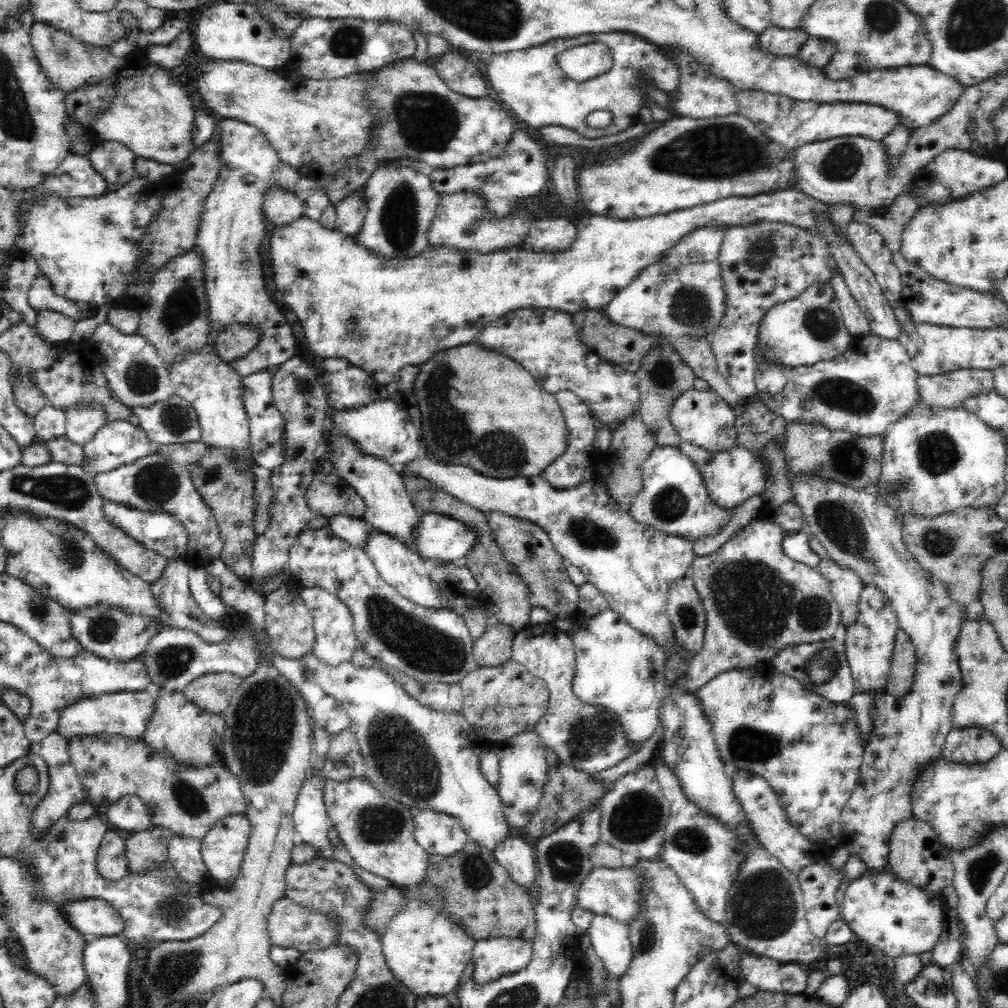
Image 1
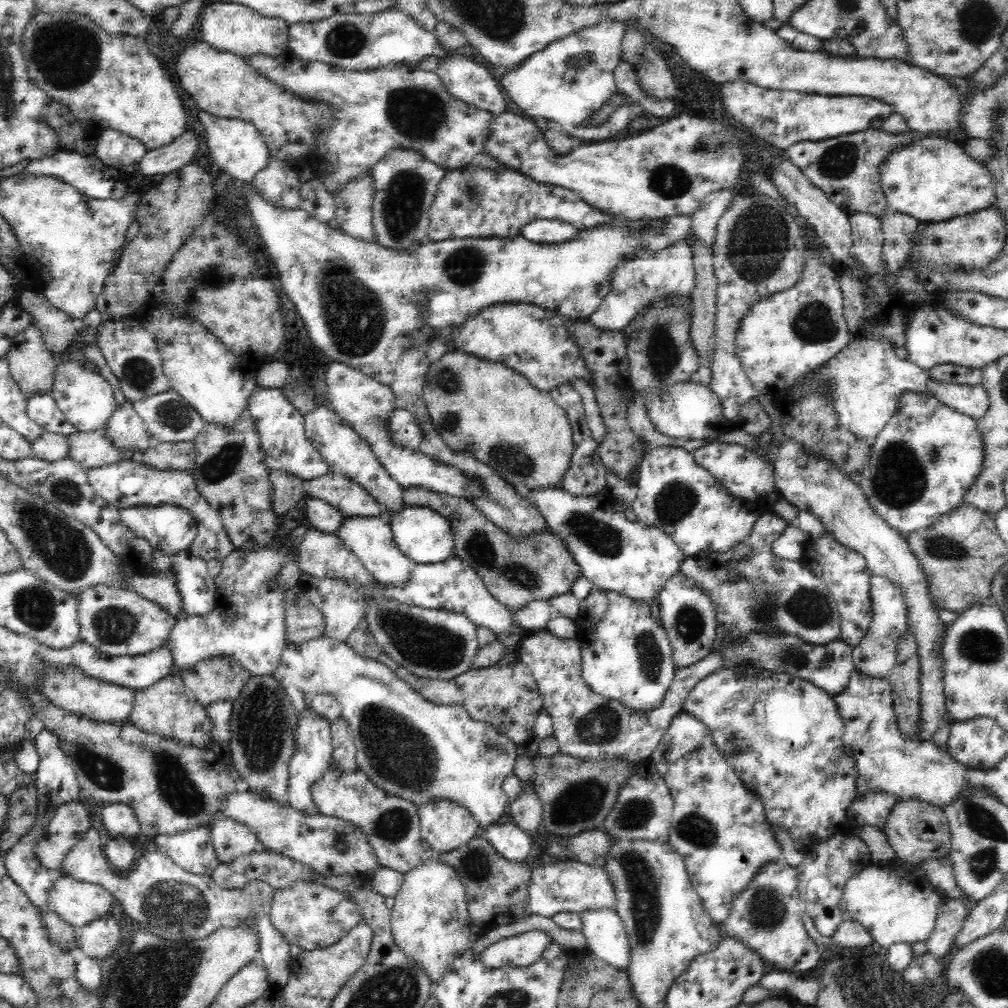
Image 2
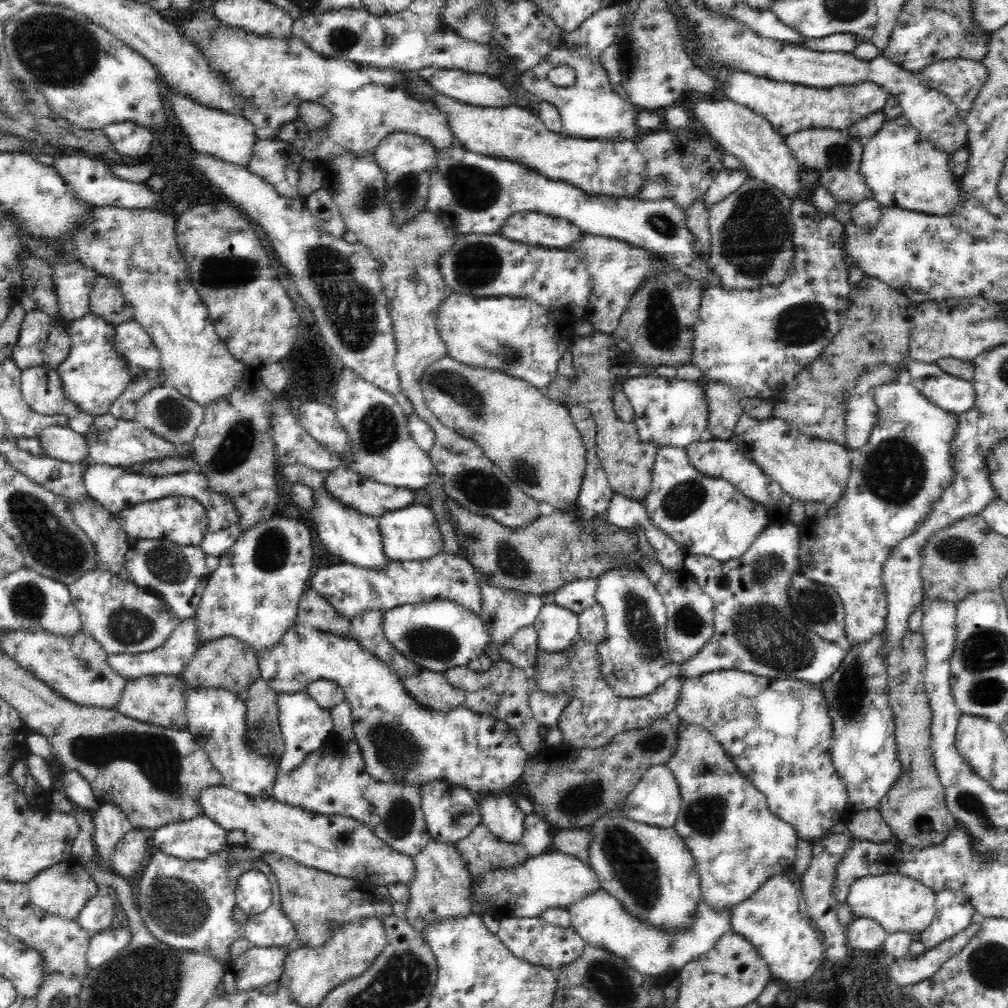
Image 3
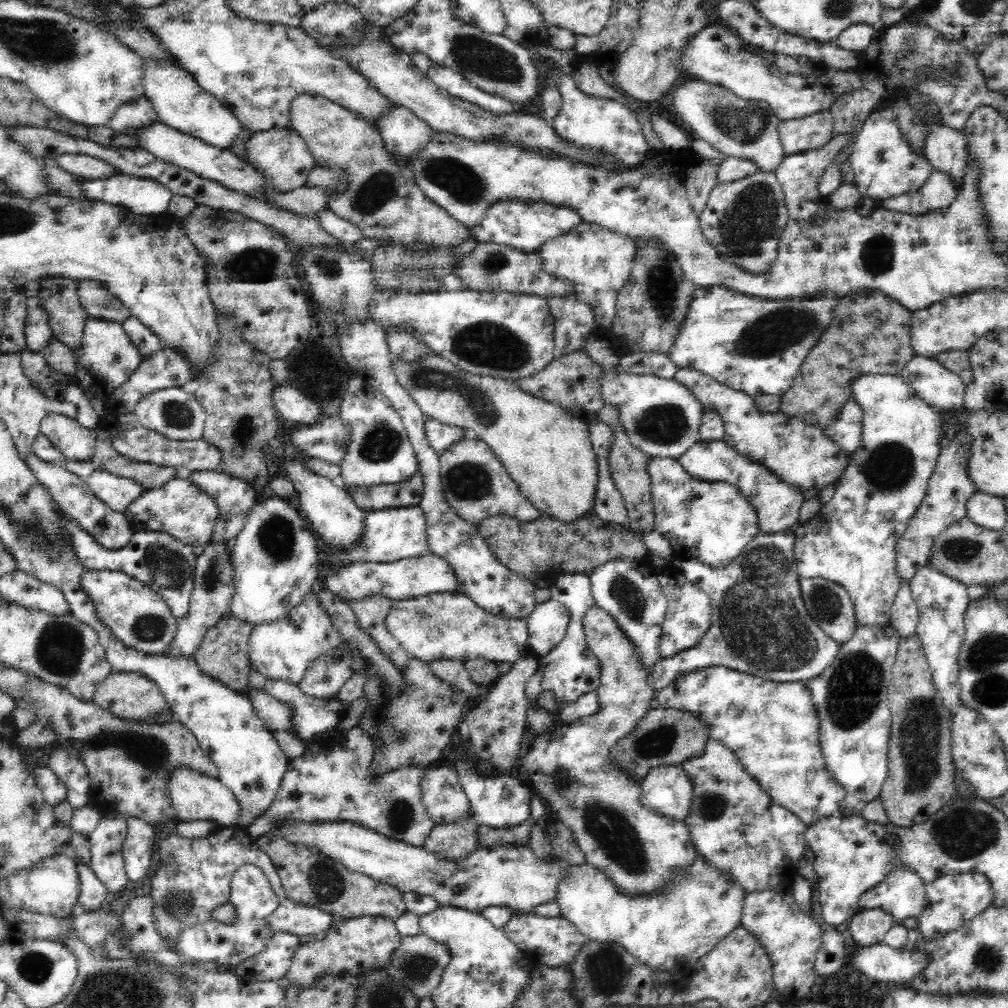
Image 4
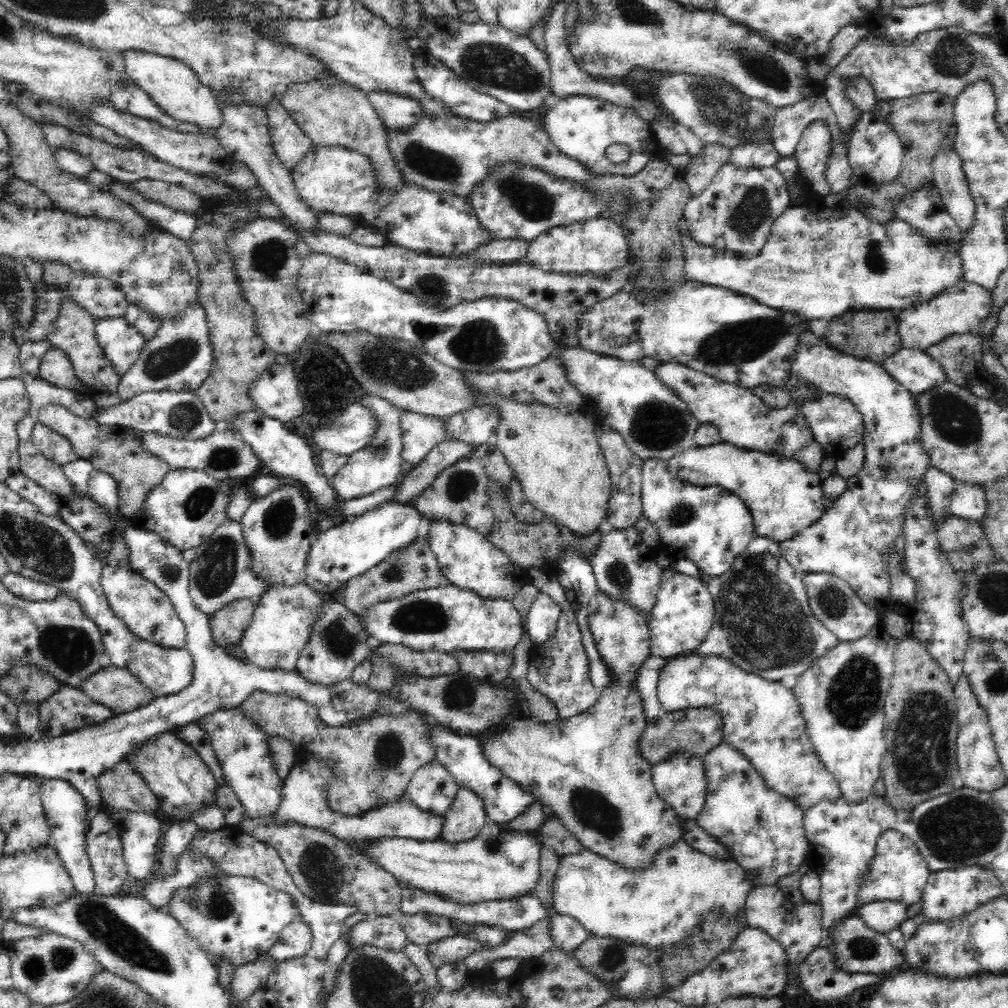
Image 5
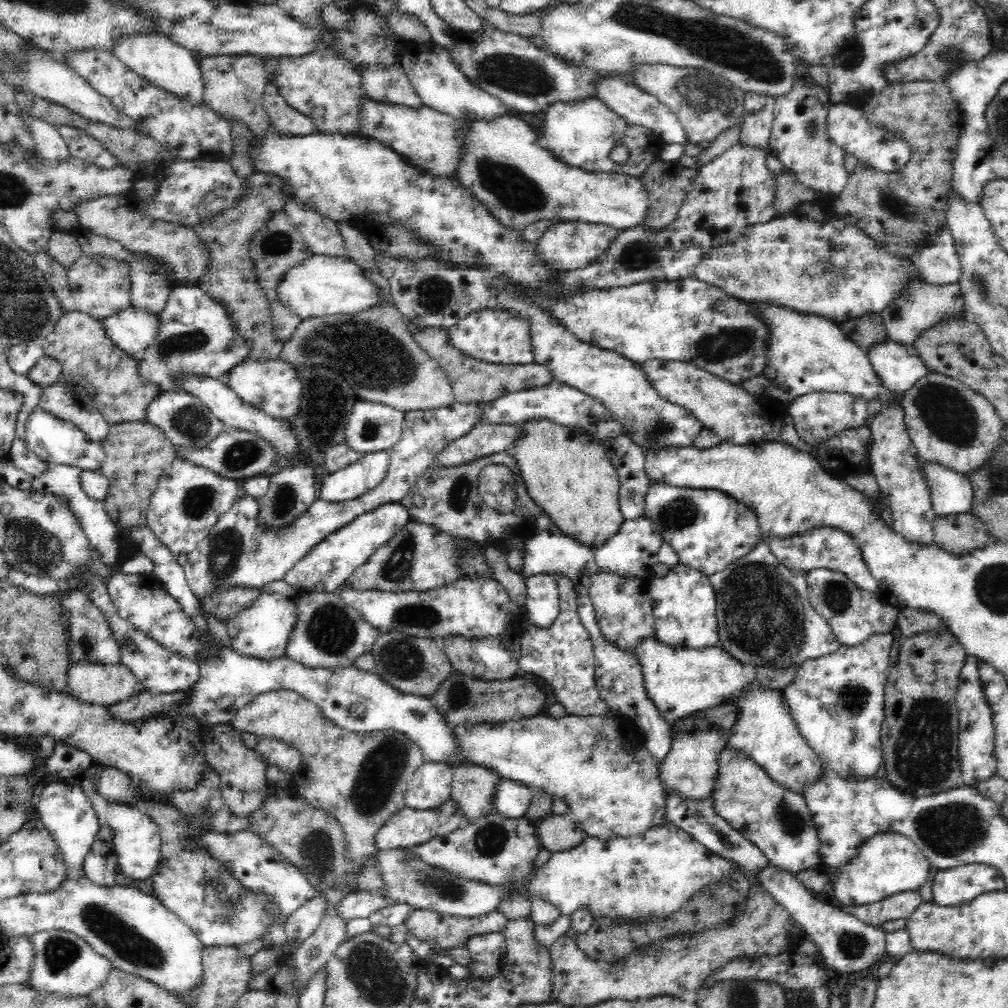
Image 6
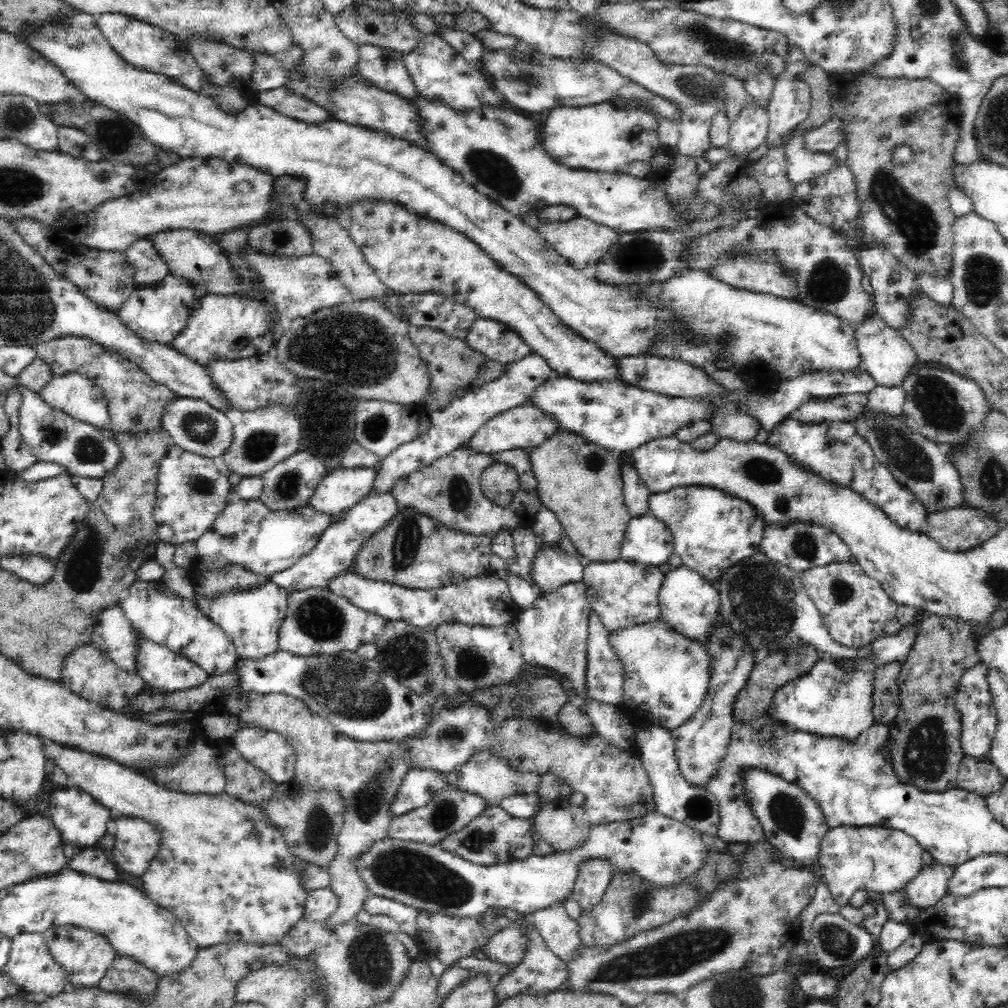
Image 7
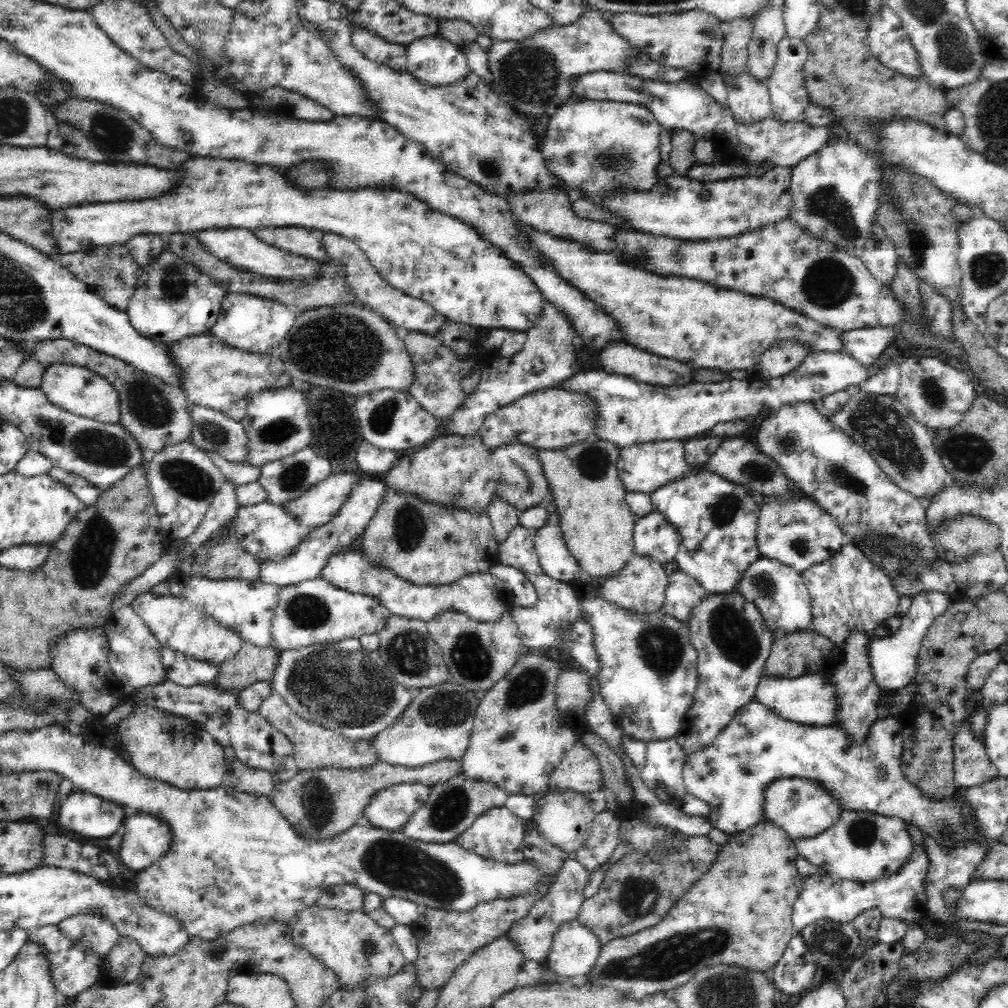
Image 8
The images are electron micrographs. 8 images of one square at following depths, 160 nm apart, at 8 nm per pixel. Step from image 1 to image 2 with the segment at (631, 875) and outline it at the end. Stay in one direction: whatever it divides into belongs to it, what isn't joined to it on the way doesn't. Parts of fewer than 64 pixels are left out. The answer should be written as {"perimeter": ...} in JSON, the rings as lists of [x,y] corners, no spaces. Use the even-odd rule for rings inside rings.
{"perimeter":[[[568,861],[567,863],[553,863],[534,867],[531,871],[531,881],[528,887],[529,914],[540,914],[540,916],[552,918],[559,912],[576,911],[583,913],[584,911],[595,911],[598,909],[612,909],[617,912],[617,908],[615,908],[616,895],[614,885],[604,867],[581,863],[580,861]]]}

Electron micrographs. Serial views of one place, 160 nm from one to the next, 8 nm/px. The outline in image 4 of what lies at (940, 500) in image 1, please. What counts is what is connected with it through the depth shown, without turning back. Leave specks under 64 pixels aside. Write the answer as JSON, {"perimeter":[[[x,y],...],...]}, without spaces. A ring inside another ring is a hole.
{"perimeter":[[[869,374],[860,375],[851,384],[853,395],[852,399],[856,401],[863,410],[863,433],[860,446],[850,453],[850,462],[844,471],[844,474],[837,480],[835,485],[834,497],[820,511],[805,524],[794,525],[796,531],[796,543],[794,543],[794,554],[797,563],[797,574],[802,578],[821,578],[834,582],[848,593],[854,607],[854,617],[856,617],[857,628],[862,626],[886,626],[891,622],[891,608],[895,601],[896,593],[901,587],[898,577],[896,577],[896,543],[906,532],[908,522],[912,520],[914,514],[918,512],[920,504],[926,496],[929,480],[934,474],[935,466],[941,451],[941,438],[943,437],[943,416],[942,411],[930,406],[925,400],[917,396],[916,391],[900,375],[891,374]]]}

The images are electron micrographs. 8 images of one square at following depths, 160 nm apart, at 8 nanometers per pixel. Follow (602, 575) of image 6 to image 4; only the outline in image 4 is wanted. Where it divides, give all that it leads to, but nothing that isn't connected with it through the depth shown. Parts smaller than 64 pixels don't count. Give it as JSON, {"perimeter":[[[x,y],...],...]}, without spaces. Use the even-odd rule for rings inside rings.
{"perimeter":[[[595,604],[582,616],[582,626],[586,643],[601,663],[600,684],[597,688],[599,711],[591,717],[578,719],[572,724],[554,726],[549,732],[539,734],[532,742],[528,752],[522,756],[520,770],[526,772],[528,780],[536,794],[548,800],[550,810],[557,814],[576,837],[580,850],[585,854],[585,862],[602,871],[614,887],[626,895],[659,895],[663,893],[682,873],[685,873],[698,858],[696,849],[690,838],[690,831],[684,821],[668,819],[654,813],[640,804],[639,782],[627,776],[620,769],[612,767],[610,748],[626,736],[634,724],[640,721],[650,710],[650,698],[656,695],[648,686],[648,675],[640,667],[640,655],[634,644],[624,635],[624,632],[608,615]],[[568,776],[565,787],[560,787],[557,780],[551,777]]]}

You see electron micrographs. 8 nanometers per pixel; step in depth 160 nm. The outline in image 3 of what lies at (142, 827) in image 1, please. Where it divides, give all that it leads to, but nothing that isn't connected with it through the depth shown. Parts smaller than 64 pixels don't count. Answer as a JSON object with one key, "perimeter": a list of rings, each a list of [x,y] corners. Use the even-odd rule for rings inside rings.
{"perimeter":[[[112,803],[99,805],[92,810],[92,813],[95,826],[93,841],[97,856],[100,856],[101,864],[109,868],[109,872],[113,872],[110,854],[118,841],[133,829],[132,823],[128,820],[125,812]]]}

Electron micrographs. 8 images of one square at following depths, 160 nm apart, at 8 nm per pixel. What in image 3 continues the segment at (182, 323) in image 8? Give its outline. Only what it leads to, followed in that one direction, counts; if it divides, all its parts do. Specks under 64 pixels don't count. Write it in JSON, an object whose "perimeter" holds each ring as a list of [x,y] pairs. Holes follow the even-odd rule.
{"perimeter":[[[87,314],[70,322],[70,350],[68,356],[56,366],[60,387],[64,397],[72,400],[80,413],[94,415],[94,418],[108,414],[111,404],[130,383],[128,367],[114,349],[114,327],[102,317]]]}

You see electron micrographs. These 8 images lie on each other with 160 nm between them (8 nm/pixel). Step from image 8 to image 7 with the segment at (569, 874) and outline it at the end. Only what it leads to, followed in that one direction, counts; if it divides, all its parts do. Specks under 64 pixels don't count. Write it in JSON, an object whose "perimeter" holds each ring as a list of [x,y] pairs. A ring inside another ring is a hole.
{"perimeter":[[[518,920],[503,928],[500,932],[492,934],[481,951],[484,953],[484,958],[510,966],[516,965],[522,960],[526,944],[528,944],[528,941],[526,941],[526,937],[520,929]]]}

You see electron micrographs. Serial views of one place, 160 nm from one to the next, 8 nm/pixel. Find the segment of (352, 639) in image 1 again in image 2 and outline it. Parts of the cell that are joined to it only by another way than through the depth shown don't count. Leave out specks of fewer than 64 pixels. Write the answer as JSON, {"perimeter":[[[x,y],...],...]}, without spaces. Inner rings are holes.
{"perimeter":[[[307,577],[303,589],[310,603],[322,613],[325,638],[347,644],[364,619],[364,603],[354,587],[340,579]]]}

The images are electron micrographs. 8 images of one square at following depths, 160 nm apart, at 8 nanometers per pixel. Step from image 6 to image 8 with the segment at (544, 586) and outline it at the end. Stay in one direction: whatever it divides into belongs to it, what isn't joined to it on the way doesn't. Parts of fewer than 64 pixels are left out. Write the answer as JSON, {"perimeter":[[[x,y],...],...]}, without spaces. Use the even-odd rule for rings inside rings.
{"perimeter":[[[552,520],[534,532],[534,536],[540,567],[549,578],[572,583],[582,576],[582,569],[568,550],[561,529],[552,524]]]}

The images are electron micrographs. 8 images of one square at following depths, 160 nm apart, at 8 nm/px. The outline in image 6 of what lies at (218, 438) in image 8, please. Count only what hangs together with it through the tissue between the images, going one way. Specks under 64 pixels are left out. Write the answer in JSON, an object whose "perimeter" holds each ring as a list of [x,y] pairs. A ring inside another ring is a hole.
{"perimeter":[[[182,389],[179,391],[161,392],[152,398],[146,406],[144,420],[164,431],[166,439],[176,446],[195,446],[200,448],[214,440],[224,425],[215,414],[197,397]]]}

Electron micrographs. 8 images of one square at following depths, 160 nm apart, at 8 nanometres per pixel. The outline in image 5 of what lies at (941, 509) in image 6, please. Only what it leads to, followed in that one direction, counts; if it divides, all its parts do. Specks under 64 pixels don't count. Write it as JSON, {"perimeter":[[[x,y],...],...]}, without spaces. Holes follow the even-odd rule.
{"perimeter":[[[957,482],[950,499],[950,515],[972,522],[984,522],[988,514],[988,499],[984,487]]]}

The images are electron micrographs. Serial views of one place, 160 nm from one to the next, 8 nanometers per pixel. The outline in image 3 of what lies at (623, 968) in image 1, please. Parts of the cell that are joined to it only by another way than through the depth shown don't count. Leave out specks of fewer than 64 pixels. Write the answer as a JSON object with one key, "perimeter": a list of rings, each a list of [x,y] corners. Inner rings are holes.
{"perimeter":[[[604,890],[585,896],[567,909],[572,927],[584,939],[586,945],[598,945],[609,953],[614,953],[614,956],[624,959],[629,967],[638,973],[650,977],[662,975],[670,968],[672,972],[680,970],[690,960],[696,960],[698,956],[708,952],[722,934],[730,931],[730,908],[724,909],[723,912],[716,911],[702,900],[699,902],[697,915],[691,927],[675,937],[632,917],[616,898]]]}

